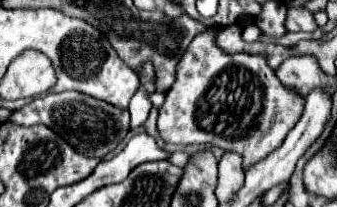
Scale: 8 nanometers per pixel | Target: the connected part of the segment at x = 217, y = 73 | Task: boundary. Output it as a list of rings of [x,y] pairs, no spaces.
[[[209,28],[185,50],[177,66],[177,80],[159,110],[157,128],[161,138],[171,144],[211,144],[225,152],[239,152],[243,156],[243,170],[247,170],[251,164],[269,156],[273,148],[279,148],[287,132],[295,126],[295,120],[303,114],[303,104],[303,96],[299,96],[293,88],[279,84],[275,70],[267,64],[263,54],[227,54],[215,46],[215,28]]]

